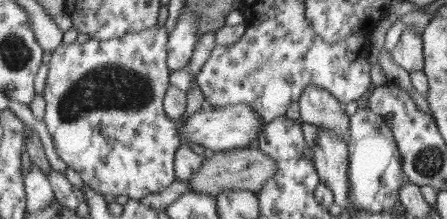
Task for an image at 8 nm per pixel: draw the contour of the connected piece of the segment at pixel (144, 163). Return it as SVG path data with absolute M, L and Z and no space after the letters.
M155 24L151 28L145 28L141 32L127 32L119 38L111 38L107 41L95 41L90 39L88 42L80 44L78 41L73 44L65 44L59 46L53 54L50 60L48 74L45 82L44 100L46 101L45 115L43 120L46 122L46 127L51 134L51 138L54 144L54 148L61 157L61 160L67 164L69 168L73 168L75 172L79 173L85 185L89 185L91 189L101 194L107 194L107 196L127 196L127 198L133 198L133 200L147 201L149 196L155 192L161 192L173 184L176 178L175 169L175 154L177 149L180 148L181 142L179 141L180 132L175 130L179 126L175 126L175 121L171 120L165 112L163 112L163 98L165 98L165 92L169 88L169 68L165 64L165 60L168 60L167 48L167 30L165 25L160 26Z

